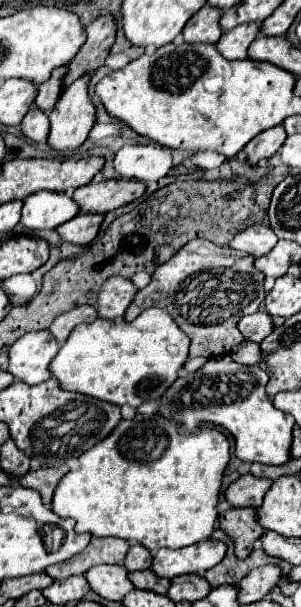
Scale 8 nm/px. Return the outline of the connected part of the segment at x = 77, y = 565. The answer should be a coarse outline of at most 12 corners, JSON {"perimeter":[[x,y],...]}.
{"perimeter":[[91,538],[75,558],[45,572],[61,580],[97,564],[121,564],[131,544]]}

